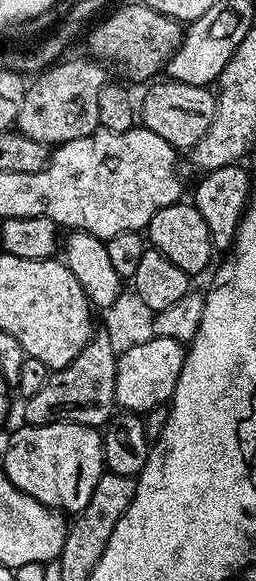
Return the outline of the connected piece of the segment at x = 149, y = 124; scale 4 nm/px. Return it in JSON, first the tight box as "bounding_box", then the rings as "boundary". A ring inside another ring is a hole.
{"bounding_box":[139,81,217,151],"boundary":[[[154,81],[148,87],[150,90],[146,92],[145,99],[139,102],[140,125],[155,132],[155,136],[163,136],[163,140],[167,140],[167,144],[171,144],[174,150],[192,151],[193,146],[203,140],[203,134],[207,132],[207,128],[211,128],[211,122],[215,120],[217,100],[214,91],[195,84],[161,81]]]}

